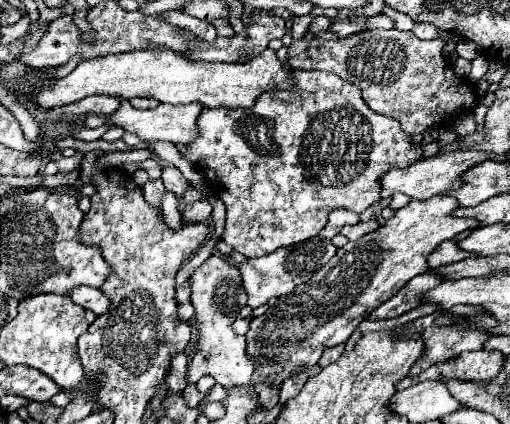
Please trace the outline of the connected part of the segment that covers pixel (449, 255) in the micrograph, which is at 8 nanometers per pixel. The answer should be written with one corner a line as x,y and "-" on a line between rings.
444,241
438,245
438,249
432,253
432,257
428,257
428,265
430,269
438,269
442,265
450,265
450,263
456,263
464,257
480,257
478,253
464,253
462,249
458,249
458,245
454,241

